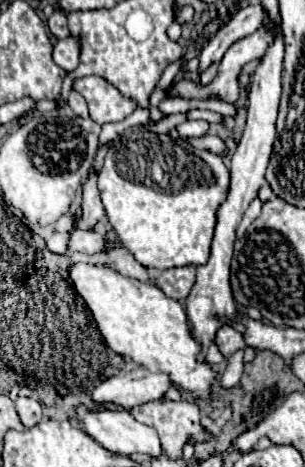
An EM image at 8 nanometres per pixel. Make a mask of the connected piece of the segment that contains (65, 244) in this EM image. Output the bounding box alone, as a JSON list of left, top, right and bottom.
[47,229,73,253]

